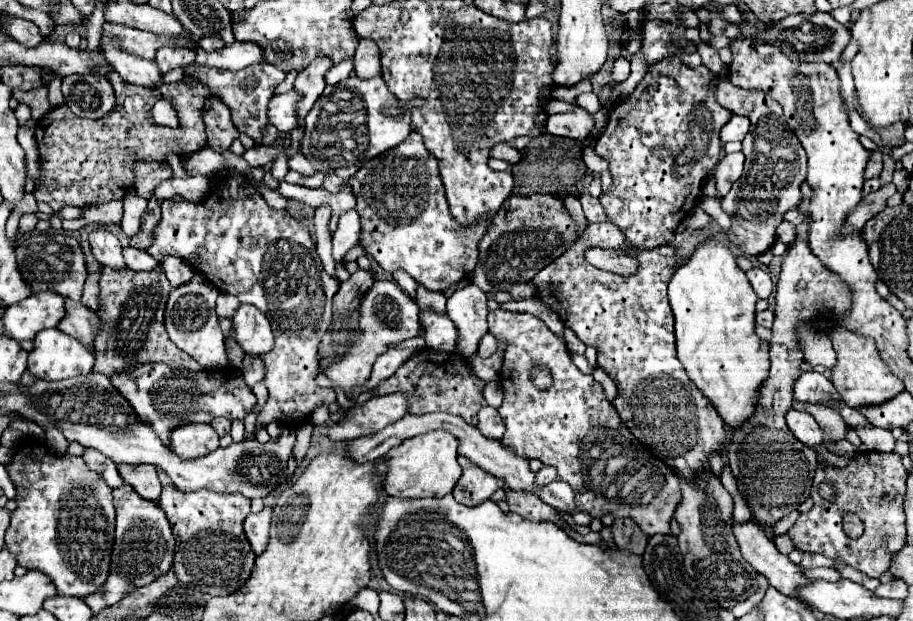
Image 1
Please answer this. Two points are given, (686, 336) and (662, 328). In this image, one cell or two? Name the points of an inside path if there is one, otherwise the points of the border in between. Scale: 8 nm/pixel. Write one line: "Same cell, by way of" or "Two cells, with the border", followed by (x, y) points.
Two cells, with the border (674, 275), (668, 286), (668, 298), (674, 315), (677, 359), (683, 364), (689, 379), (700, 389)

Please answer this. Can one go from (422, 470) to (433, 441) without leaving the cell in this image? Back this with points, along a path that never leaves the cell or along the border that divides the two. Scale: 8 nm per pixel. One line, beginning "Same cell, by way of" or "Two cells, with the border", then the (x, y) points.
Same cell, by way of (427, 458)

